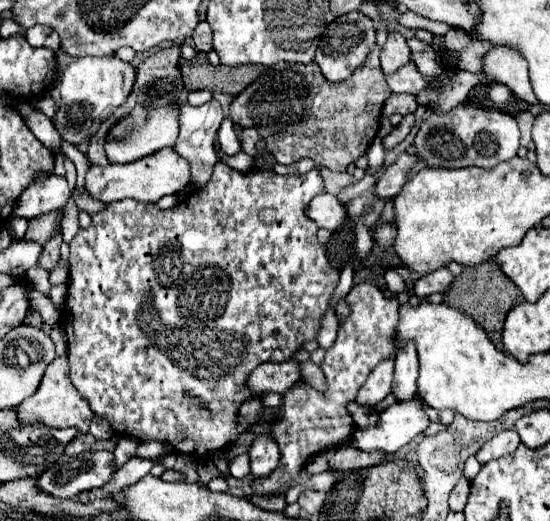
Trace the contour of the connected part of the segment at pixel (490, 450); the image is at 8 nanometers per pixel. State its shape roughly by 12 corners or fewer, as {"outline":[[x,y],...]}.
{"outline":[[515,430],[487,440],[475,458],[481,464],[511,454],[519,446]]}

